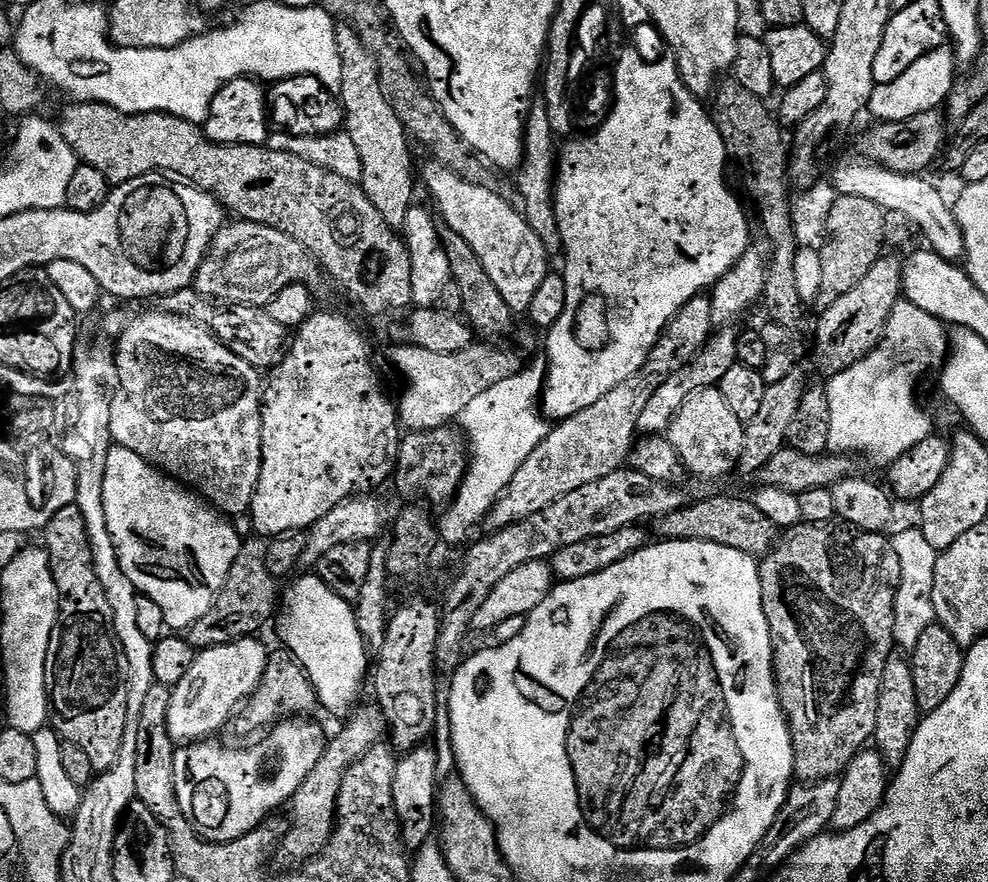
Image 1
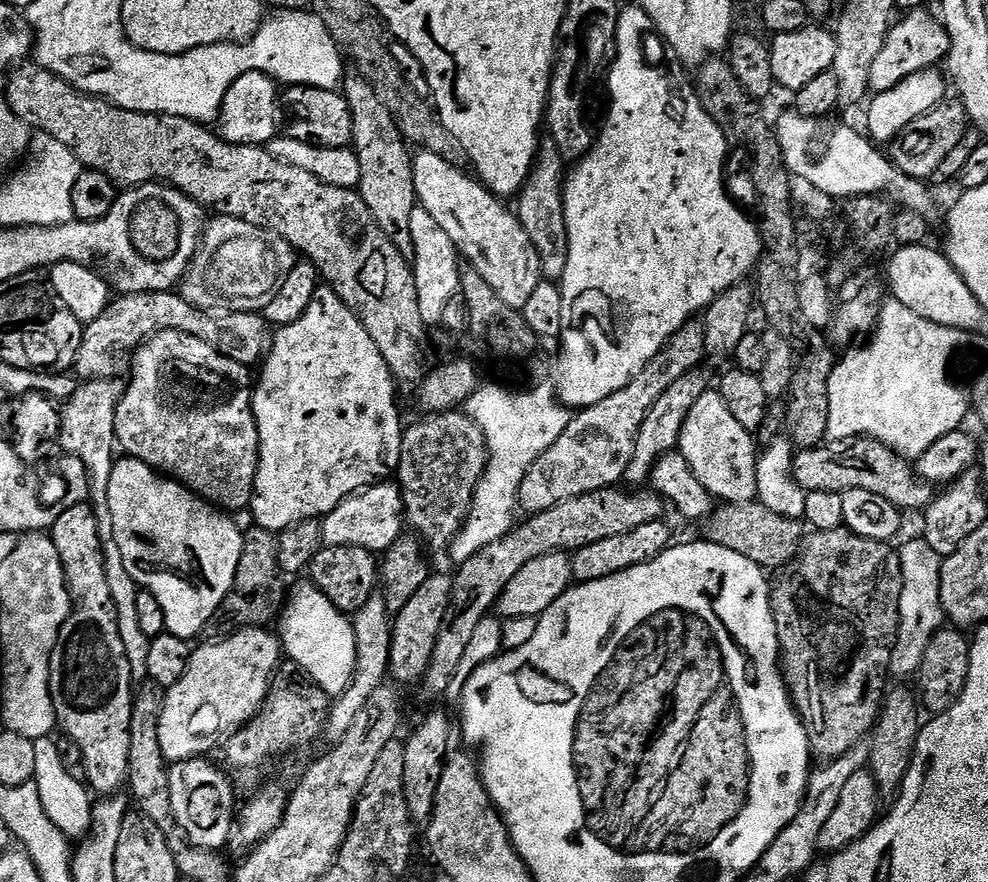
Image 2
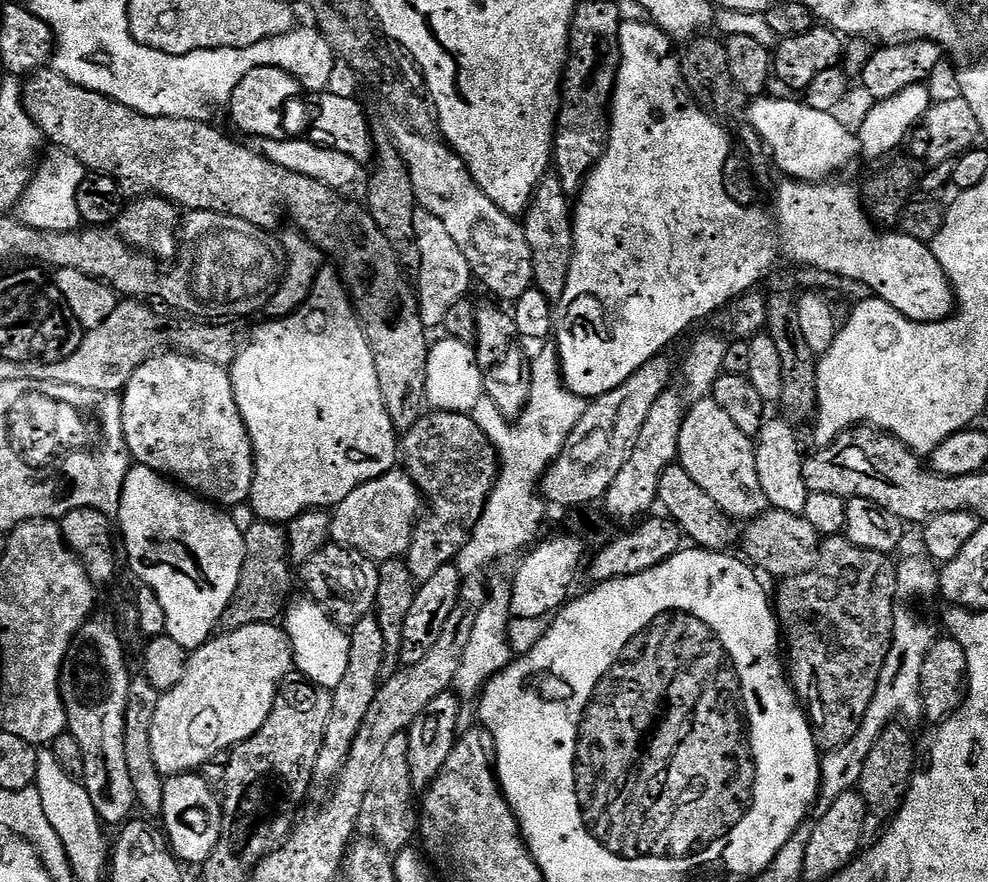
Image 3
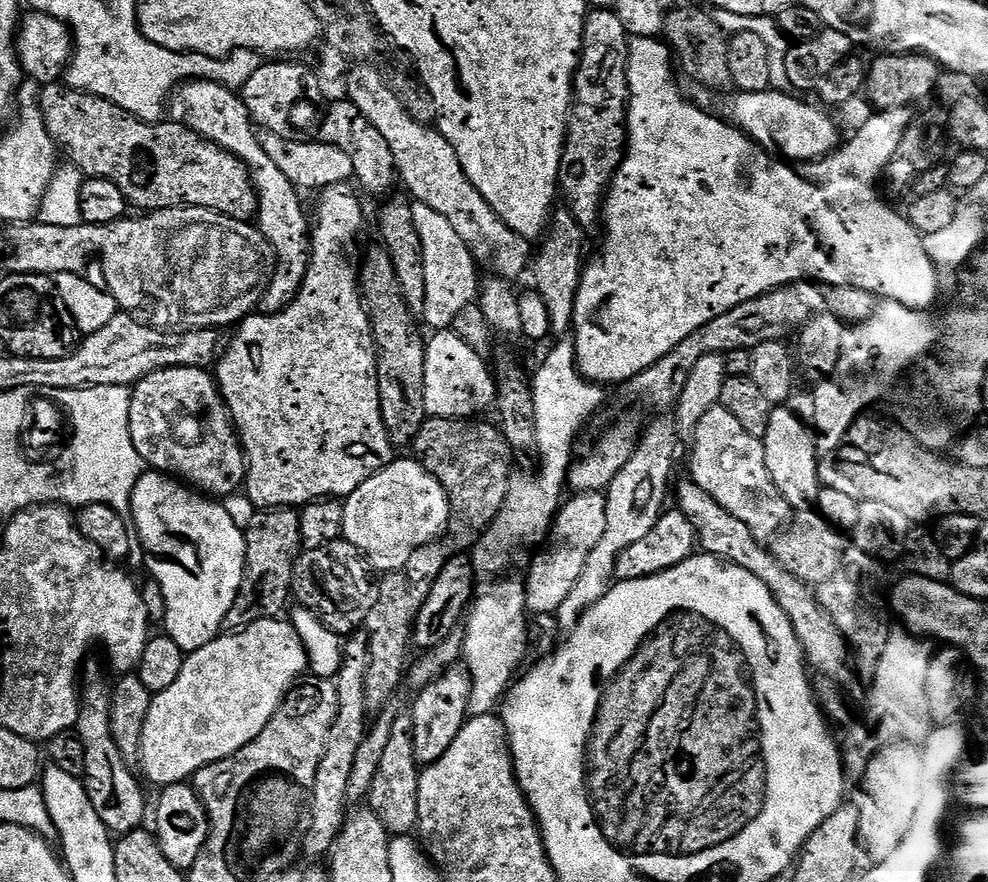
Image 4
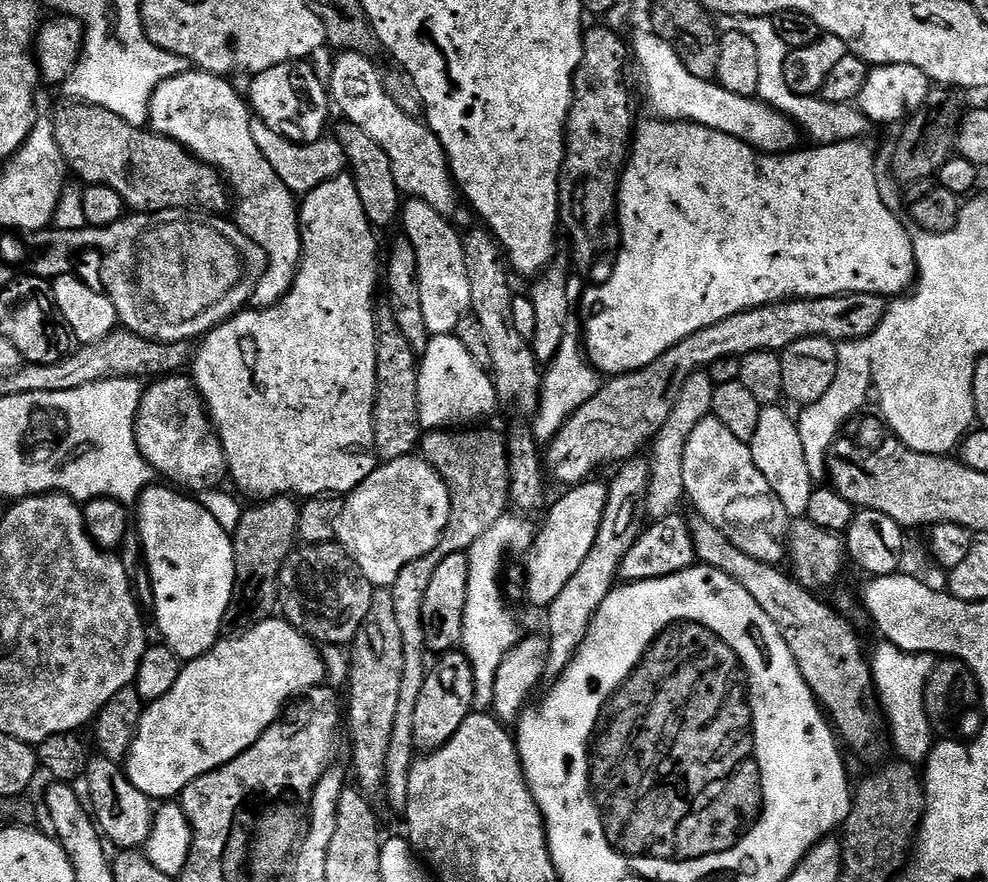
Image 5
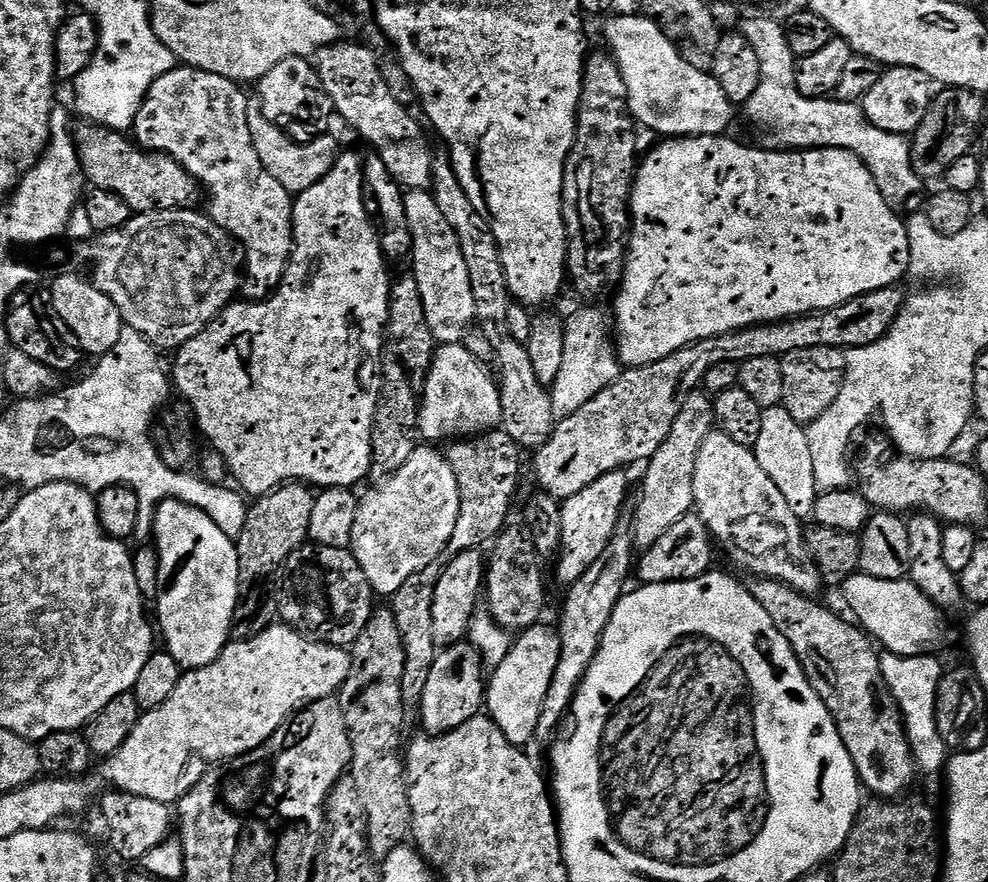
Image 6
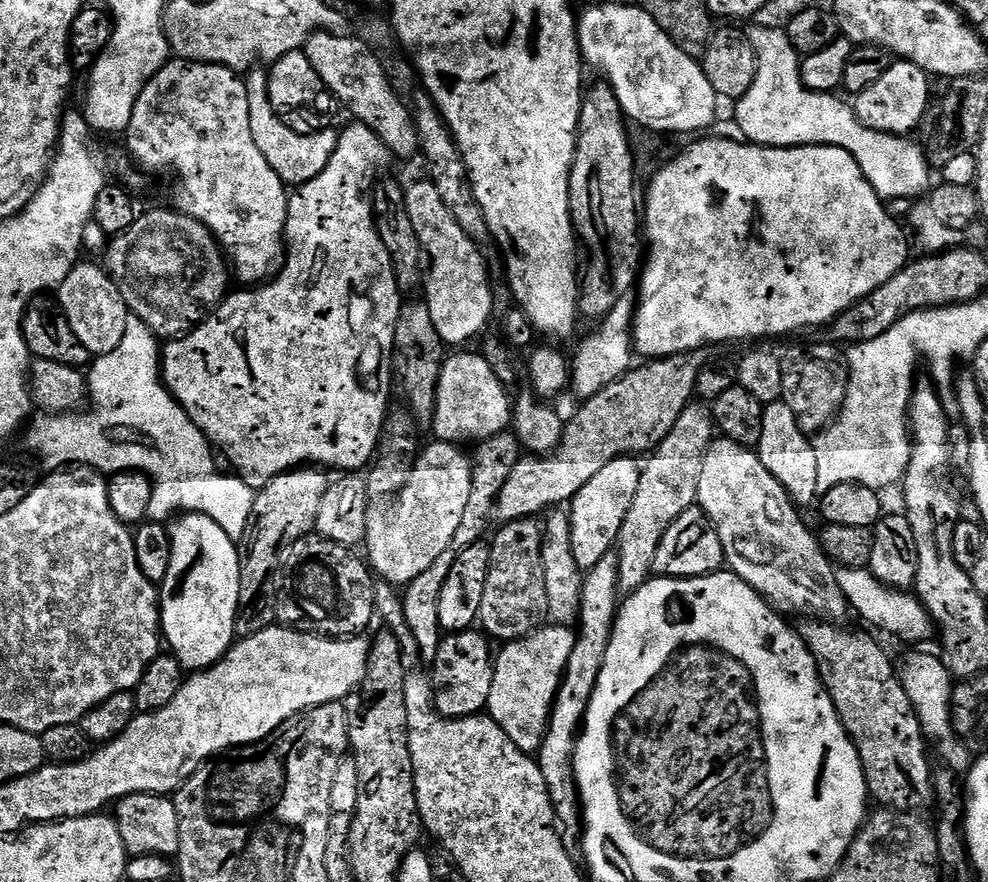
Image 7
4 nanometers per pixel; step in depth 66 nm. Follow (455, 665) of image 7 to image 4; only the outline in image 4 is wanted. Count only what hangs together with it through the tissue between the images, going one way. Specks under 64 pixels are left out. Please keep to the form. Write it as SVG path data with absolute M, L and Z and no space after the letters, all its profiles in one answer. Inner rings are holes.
M464 666L447 668L430 686L421 689L415 696L410 715L414 730L414 754L416 763L427 766L438 762L446 750L450 750L450 742L458 738L462 726L469 720L467 702L471 694L471 674Z

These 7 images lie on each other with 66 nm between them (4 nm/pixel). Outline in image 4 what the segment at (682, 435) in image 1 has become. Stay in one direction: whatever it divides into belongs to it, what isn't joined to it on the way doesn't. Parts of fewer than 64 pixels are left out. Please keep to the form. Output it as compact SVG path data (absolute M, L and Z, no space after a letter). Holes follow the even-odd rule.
M719 406L707 410L690 433L690 439L690 479L716 501L722 510L728 511L739 522L744 522L757 538L771 538L788 523L790 509L766 470L763 443L751 436L742 422L730 414L730 410Z

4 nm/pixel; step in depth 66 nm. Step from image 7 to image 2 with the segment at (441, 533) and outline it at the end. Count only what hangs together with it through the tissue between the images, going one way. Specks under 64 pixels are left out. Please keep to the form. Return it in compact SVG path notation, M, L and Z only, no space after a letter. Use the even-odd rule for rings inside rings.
M395 483L373 484L371 488L365 488L343 500L329 516L323 517L322 527L324 544L329 548L350 546L351 548L365 548L367 552L373 554L383 554L390 546L394 546L394 542L399 540L405 531L403 494Z

